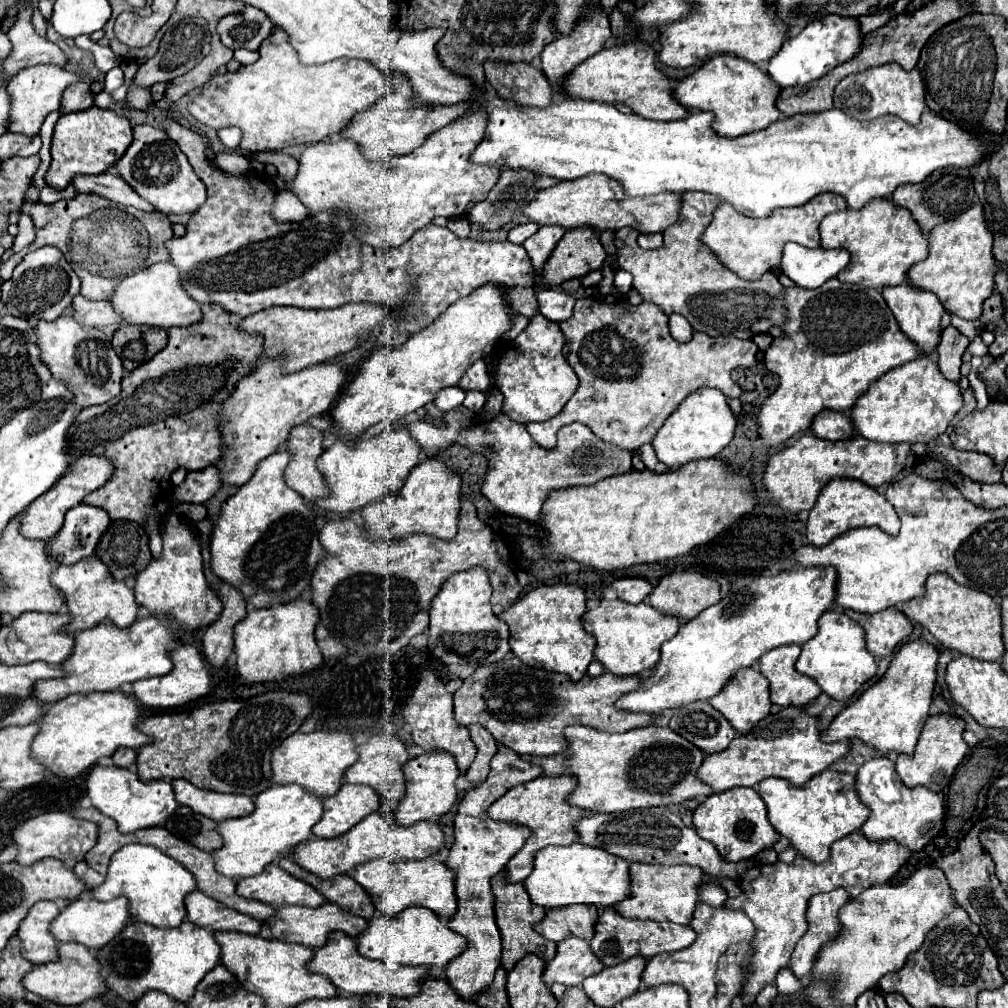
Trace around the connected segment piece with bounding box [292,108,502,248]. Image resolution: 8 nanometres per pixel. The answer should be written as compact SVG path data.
M484 108L470 110L428 136L428 140L414 152L394 156L388 162L366 158L354 140L322 140L302 152L292 192L308 212L340 210L348 212L348 216L356 216L356 222L360 224L360 240L366 244L380 248L400 246L410 240L414 232L432 224L436 216L466 216L474 204L486 200L502 174L498 166L482 166L470 160L484 138L486 126L488 112L484 112Z

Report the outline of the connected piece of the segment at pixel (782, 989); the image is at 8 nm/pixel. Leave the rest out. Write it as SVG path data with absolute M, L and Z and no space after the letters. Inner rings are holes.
M784 968L776 976L776 986L778 986L778 996L792 996L796 990L802 988L800 980L792 974L790 968Z

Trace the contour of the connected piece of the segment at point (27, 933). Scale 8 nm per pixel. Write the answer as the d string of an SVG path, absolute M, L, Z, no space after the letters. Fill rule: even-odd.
M38 902L30 908L26 920L18 928L24 958L32 964L46 964L58 960L58 940L50 932L52 920L60 914L56 902Z

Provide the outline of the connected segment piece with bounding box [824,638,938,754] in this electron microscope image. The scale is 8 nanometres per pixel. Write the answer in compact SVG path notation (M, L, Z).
M918 638L914 642L902 644L892 658L886 674L834 718L830 728L824 732L824 740L836 742L860 738L880 752L912 754L930 712L932 692L936 684L936 664L938 648L928 640Z

